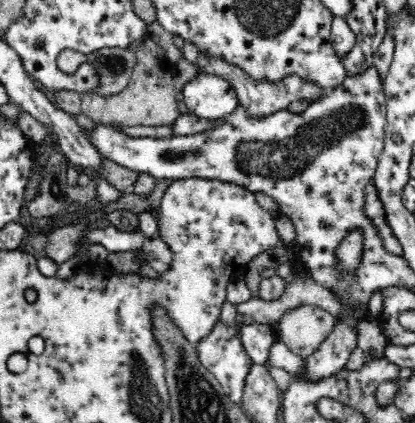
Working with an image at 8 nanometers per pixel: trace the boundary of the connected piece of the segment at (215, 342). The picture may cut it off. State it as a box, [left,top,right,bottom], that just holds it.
[194,320,253,403]

